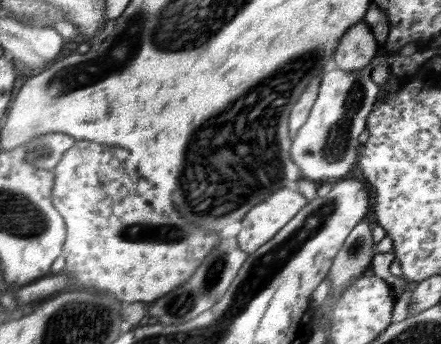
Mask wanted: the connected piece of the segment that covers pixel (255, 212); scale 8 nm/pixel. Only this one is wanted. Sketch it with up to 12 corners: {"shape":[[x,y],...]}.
{"shape":[[282,188],[253,206],[236,236],[249,255],[307,203]]}

